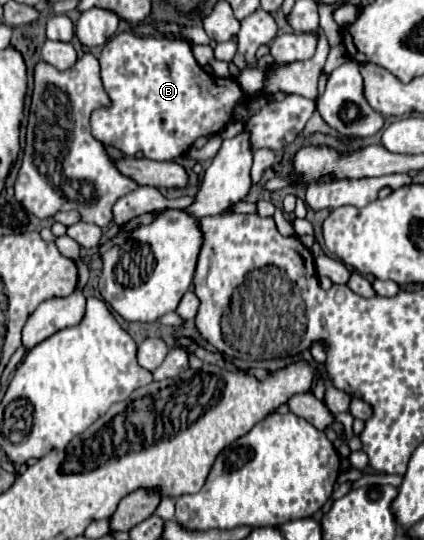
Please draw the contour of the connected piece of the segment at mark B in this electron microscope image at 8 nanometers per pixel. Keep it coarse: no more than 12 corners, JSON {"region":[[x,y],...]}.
{"region":[[121,32],[99,54],[101,144],[175,162],[245,100],[181,40]]}

